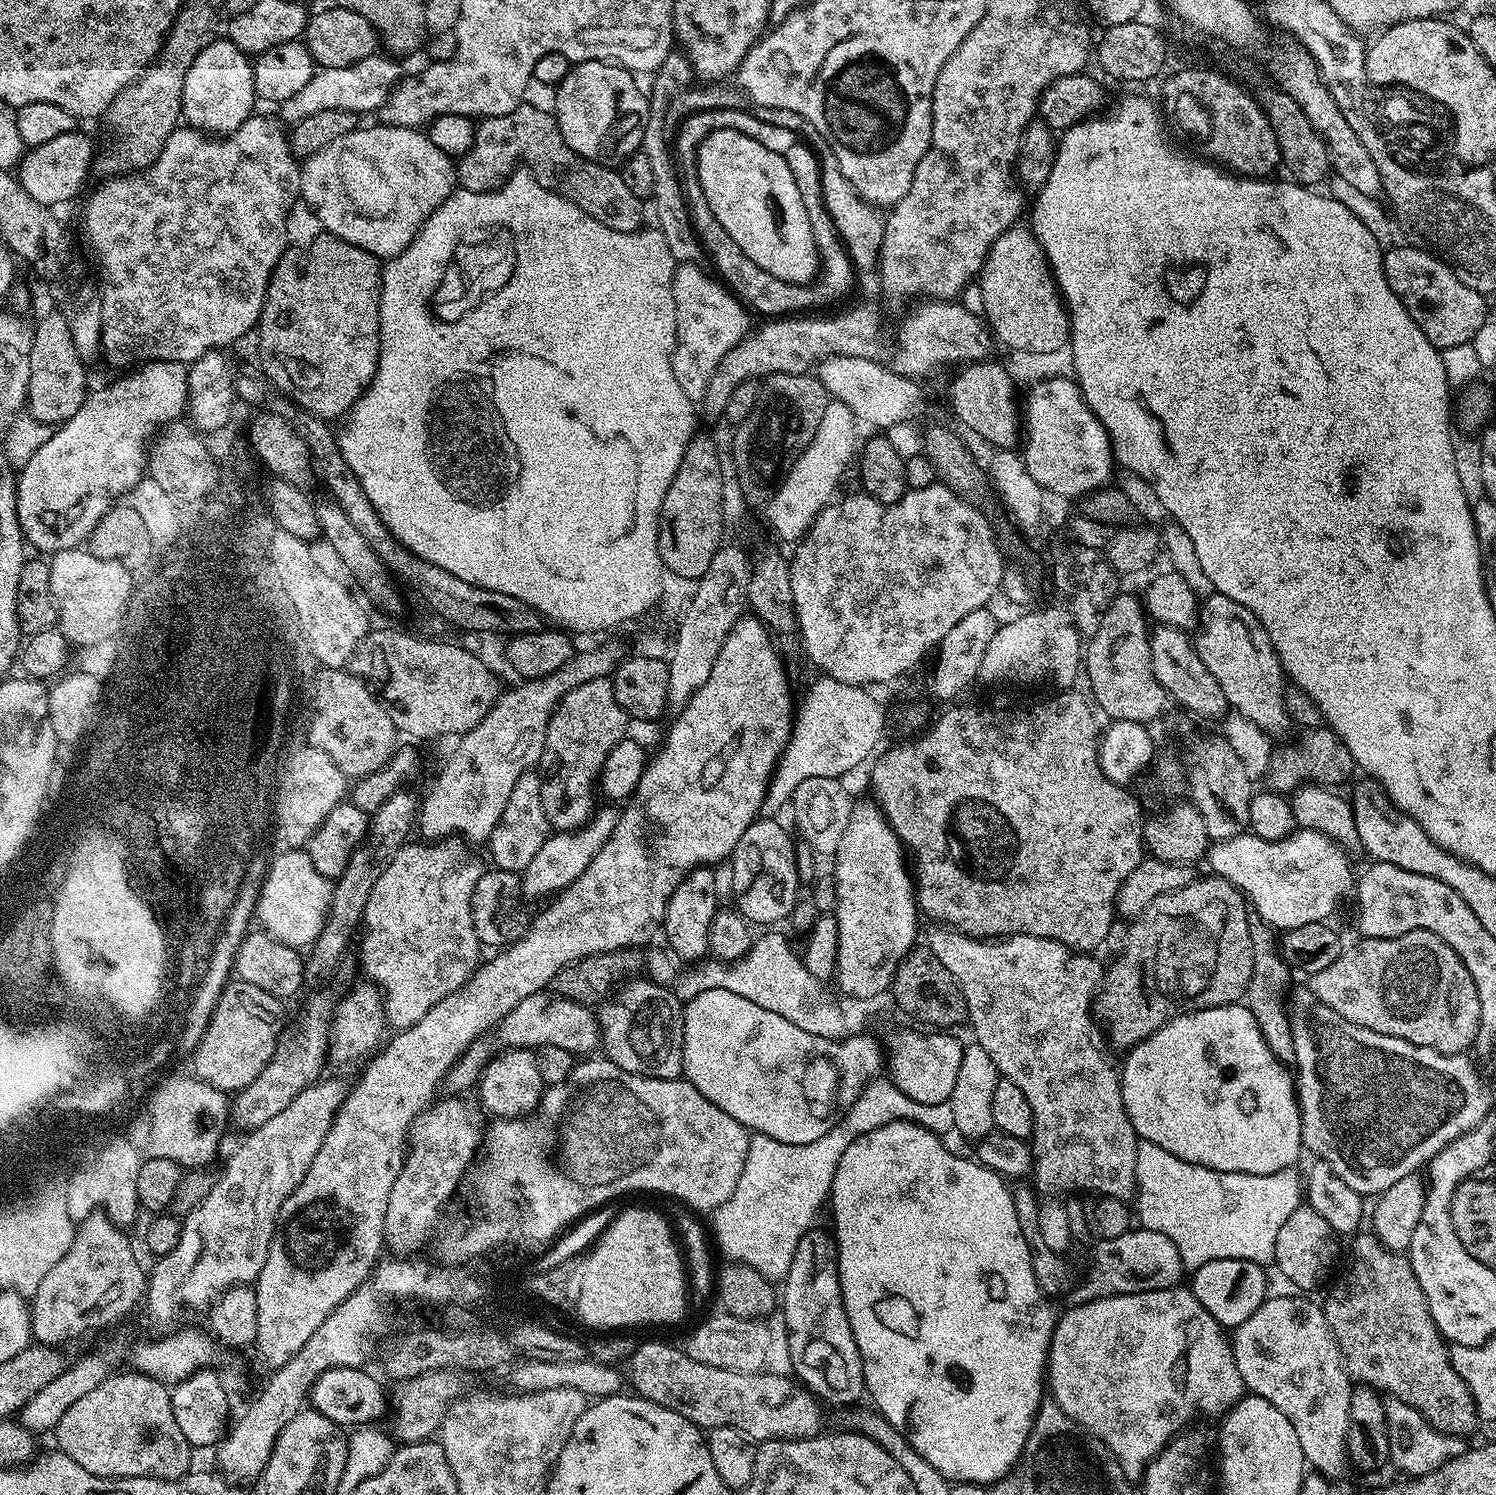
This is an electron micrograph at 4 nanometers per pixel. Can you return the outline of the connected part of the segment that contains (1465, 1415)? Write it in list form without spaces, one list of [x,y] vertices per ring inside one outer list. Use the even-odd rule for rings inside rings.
[[[1372,1230],[1361,1231],[1351,1240],[1353,1242],[1346,1262],[1333,1282],[1326,1300],[1322,1302],[1327,1324],[1330,1326],[1335,1340],[1339,1344],[1340,1356],[1343,1358],[1344,1368],[1347,1370],[1348,1376],[1359,1384],[1368,1384],[1371,1388],[1375,1388],[1377,1392],[1387,1394],[1393,1400],[1401,1400],[1410,1406],[1414,1406],[1414,1410],[1421,1412],[1426,1418],[1426,1422],[1430,1422],[1430,1426],[1434,1426],[1440,1432],[1446,1433],[1447,1436],[1471,1437],[1471,1432],[1475,1433],[1478,1428],[1476,1403],[1472,1400],[1472,1395],[1466,1386],[1466,1382],[1462,1382],[1462,1378],[1457,1374],[1450,1362],[1448,1357],[1449,1345],[1446,1343],[1444,1335],[1438,1330],[1434,1318],[1430,1318],[1430,1310],[1426,1306],[1426,1294],[1422,1294],[1422,1286],[1418,1286],[1418,1278],[1414,1278],[1414,1266],[1408,1261],[1408,1257],[1404,1252],[1395,1252],[1392,1249],[1388,1249]]]

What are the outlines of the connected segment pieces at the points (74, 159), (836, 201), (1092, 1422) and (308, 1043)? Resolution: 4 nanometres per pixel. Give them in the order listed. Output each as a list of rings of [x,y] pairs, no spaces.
[[[73,130],[25,151],[24,159],[18,165],[18,179],[30,198],[38,203],[57,206],[74,199],[83,190],[88,171],[92,172],[93,168],[91,138],[83,136],[80,130]]]
[[[755,106],[754,111],[758,118],[762,118],[762,122],[770,122],[770,126],[786,126],[786,130],[796,133],[803,143],[815,151],[820,167],[818,191],[820,190],[824,195],[823,211],[834,222],[836,232],[840,236],[840,241],[844,243],[853,265],[861,273],[868,272],[871,268],[873,271],[880,263],[885,217],[873,205],[867,204],[856,193],[854,186],[850,186],[850,182],[846,182],[846,174],[842,174],[838,166],[838,158],[834,158],[834,150],[830,150],[826,138],[818,134],[818,126],[802,118],[802,114],[794,114],[794,110],[782,110],[778,106]]]
[[[1177,1286],[1175,1288],[1159,1288],[1158,1290],[1146,1290],[1138,1294],[1118,1294],[1117,1296],[1107,1296],[1097,1300],[1088,1300],[1085,1304],[1080,1304],[1077,1308],[1068,1308],[1067,1311],[1057,1319],[1056,1329],[1052,1335],[1052,1344],[1048,1348],[1048,1363],[1046,1365],[1046,1388],[1051,1399],[1074,1422],[1078,1422],[1087,1432],[1092,1432],[1112,1451],[1112,1456],[1120,1463],[1125,1476],[1129,1478],[1140,1478],[1144,1475],[1144,1470],[1148,1463],[1164,1449],[1169,1440],[1177,1435],[1181,1430],[1187,1429],[1188,1424],[1196,1415],[1201,1412],[1204,1416],[1216,1416],[1228,1411],[1232,1405],[1236,1404],[1246,1394],[1242,1374],[1238,1374],[1238,1366],[1234,1362],[1234,1354],[1226,1330],[1194,1298],[1191,1287]]]
[[[316,992],[304,1004],[304,1016],[297,1018],[296,1023],[289,1023],[280,1033],[273,1050],[273,1056],[266,1062],[265,1068],[254,1082],[235,1093],[230,1104],[230,1120],[241,1128],[241,1133],[254,1131],[262,1122],[274,1118],[274,1114],[282,1114],[302,1090],[321,1079],[323,1068],[328,1059],[328,1035],[332,1033],[332,1014],[334,1000],[324,992]]]

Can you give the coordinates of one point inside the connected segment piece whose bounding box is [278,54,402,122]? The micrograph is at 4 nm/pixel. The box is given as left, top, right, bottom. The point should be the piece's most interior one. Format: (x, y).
(364, 86)

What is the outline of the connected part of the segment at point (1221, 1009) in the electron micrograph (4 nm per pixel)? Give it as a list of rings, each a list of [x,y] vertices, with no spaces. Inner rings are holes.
[[[1237,1002],[1207,1008],[1197,1012],[1188,1012],[1185,1016],[1176,1016],[1168,1021],[1155,1032],[1150,1034],[1135,1048],[1127,1053],[1128,1056],[1122,1060],[1122,1071],[1120,1074],[1120,1089],[1124,1095],[1126,1114],[1134,1126],[1137,1137],[1140,1140],[1154,1142],[1154,1146],[1162,1146],[1162,1150],[1170,1150],[1174,1158],[1182,1158],[1191,1164],[1213,1168],[1219,1172],[1241,1172],[1242,1174],[1274,1174],[1293,1167],[1292,1163],[1302,1153],[1302,1141],[1300,1138],[1300,1105],[1296,1099],[1294,1087],[1294,1076],[1285,1065],[1266,1046],[1266,1038],[1262,1038],[1262,1030],[1258,1030],[1258,1022],[1254,1014],[1243,1003]]]

